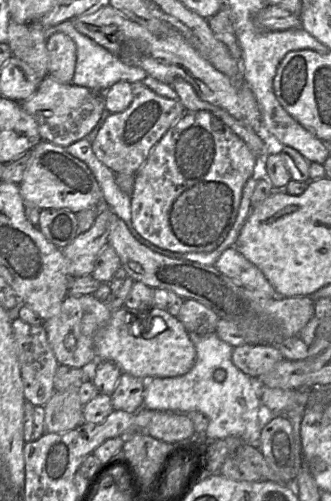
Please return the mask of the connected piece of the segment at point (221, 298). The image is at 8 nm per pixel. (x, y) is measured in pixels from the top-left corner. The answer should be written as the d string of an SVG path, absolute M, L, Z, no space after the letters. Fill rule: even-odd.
M113 212L109 218L109 228L108 244L115 249L127 276L152 289L169 290L184 300L193 299L205 305L220 319L237 325L247 336L247 345L276 347L285 339L299 336L301 330L315 316L315 302L309 296L261 298L236 284L215 266L172 259L153 252L139 243L126 223Z

